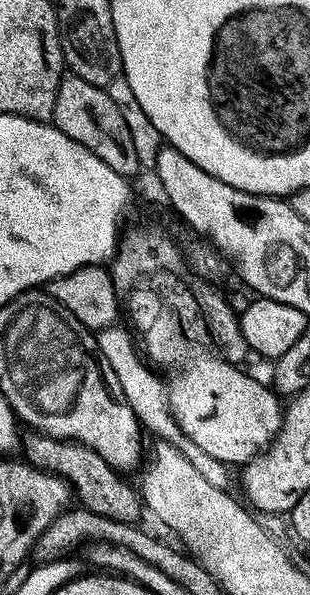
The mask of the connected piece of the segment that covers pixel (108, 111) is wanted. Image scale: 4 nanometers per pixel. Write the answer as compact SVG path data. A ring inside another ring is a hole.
M63 73L60 88L56 92L53 125L64 132L64 136L76 140L76 144L84 144L92 156L100 156L100 160L104 160L112 172L129 179L130 174L139 172L140 165L132 142L132 132L126 121L127 115L112 102L103 87L88 84L88 80L80 80L80 76L75 74Z

